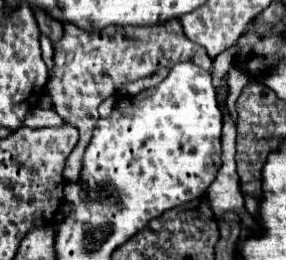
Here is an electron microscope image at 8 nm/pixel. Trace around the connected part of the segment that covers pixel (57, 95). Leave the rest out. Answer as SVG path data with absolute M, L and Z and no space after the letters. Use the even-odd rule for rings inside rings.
M168 20L168 24L152 28L104 28L104 32L80 32L80 28L64 24L64 38L60 44L54 44L54 68L50 70L46 92L52 96L54 112L80 130L78 146L72 150L72 156L68 156L64 170L66 182L74 182L80 176L84 150L98 122L98 106L114 96L124 84L152 76L154 72L172 68L184 60L190 60L204 70L212 70L212 58L204 48L188 40L180 20Z

